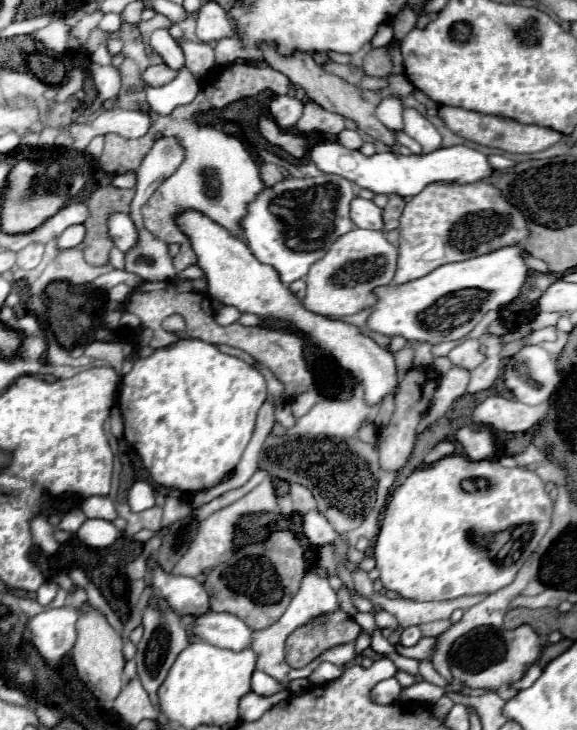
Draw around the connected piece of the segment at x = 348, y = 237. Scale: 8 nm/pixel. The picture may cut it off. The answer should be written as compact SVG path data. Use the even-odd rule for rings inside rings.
M353 228L331 244L327 256L317 260L307 274L307 296L303 306L321 316L347 316L375 302L373 288L391 284L397 266L397 248L385 240L381 230Z

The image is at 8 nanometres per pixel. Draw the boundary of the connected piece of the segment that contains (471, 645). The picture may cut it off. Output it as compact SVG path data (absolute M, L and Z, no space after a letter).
M521 624L515 630L497 630L493 626L481 626L455 640L449 652L449 670L455 680L463 682L469 688L497 690L519 680L527 672L527 668L535 660L539 660L541 648L543 642L529 624Z

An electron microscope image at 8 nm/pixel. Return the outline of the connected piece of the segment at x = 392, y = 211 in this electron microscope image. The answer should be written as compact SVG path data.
M389 196L389 202L387 206L383 208L383 230L395 230L397 224L399 224L399 216L403 212L403 206L405 206L405 200L401 196Z

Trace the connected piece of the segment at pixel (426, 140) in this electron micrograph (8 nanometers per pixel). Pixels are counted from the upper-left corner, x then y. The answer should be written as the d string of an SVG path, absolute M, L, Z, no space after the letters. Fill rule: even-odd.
M407 108L403 112L403 120L405 120L405 134L409 134L411 138L415 138L421 146L423 152L433 152L441 148L441 134L437 132L437 128L417 110Z

